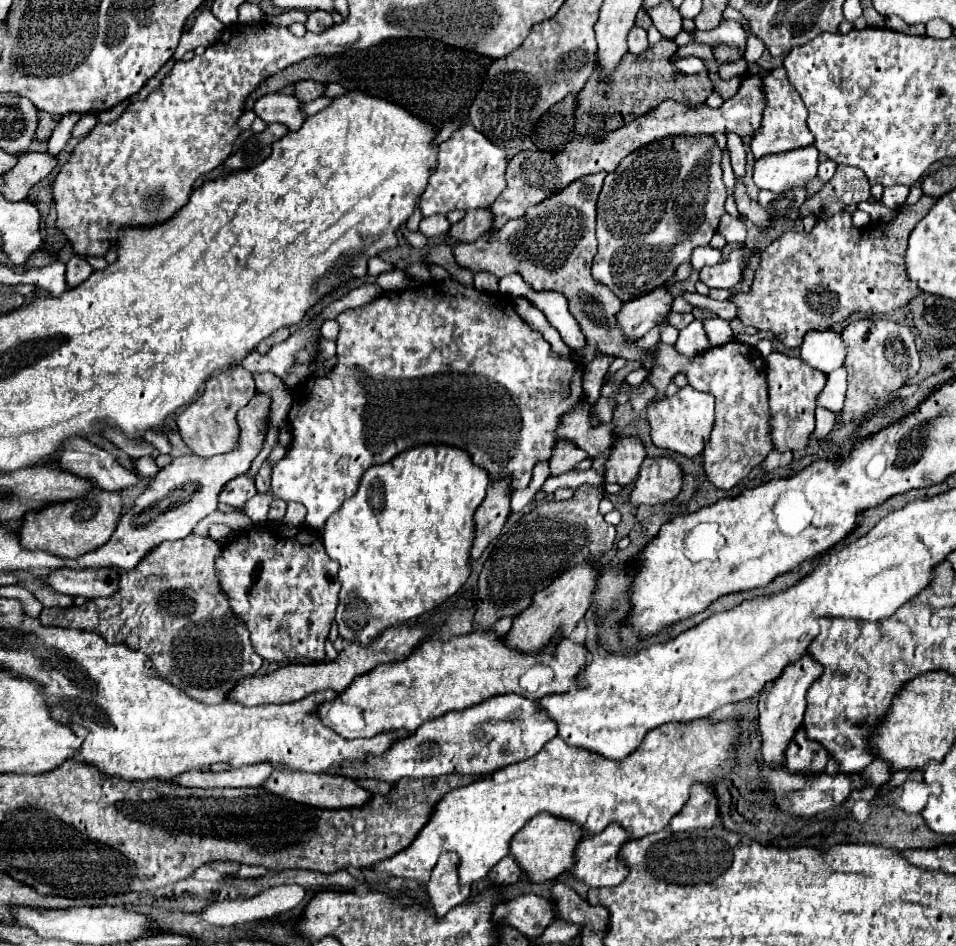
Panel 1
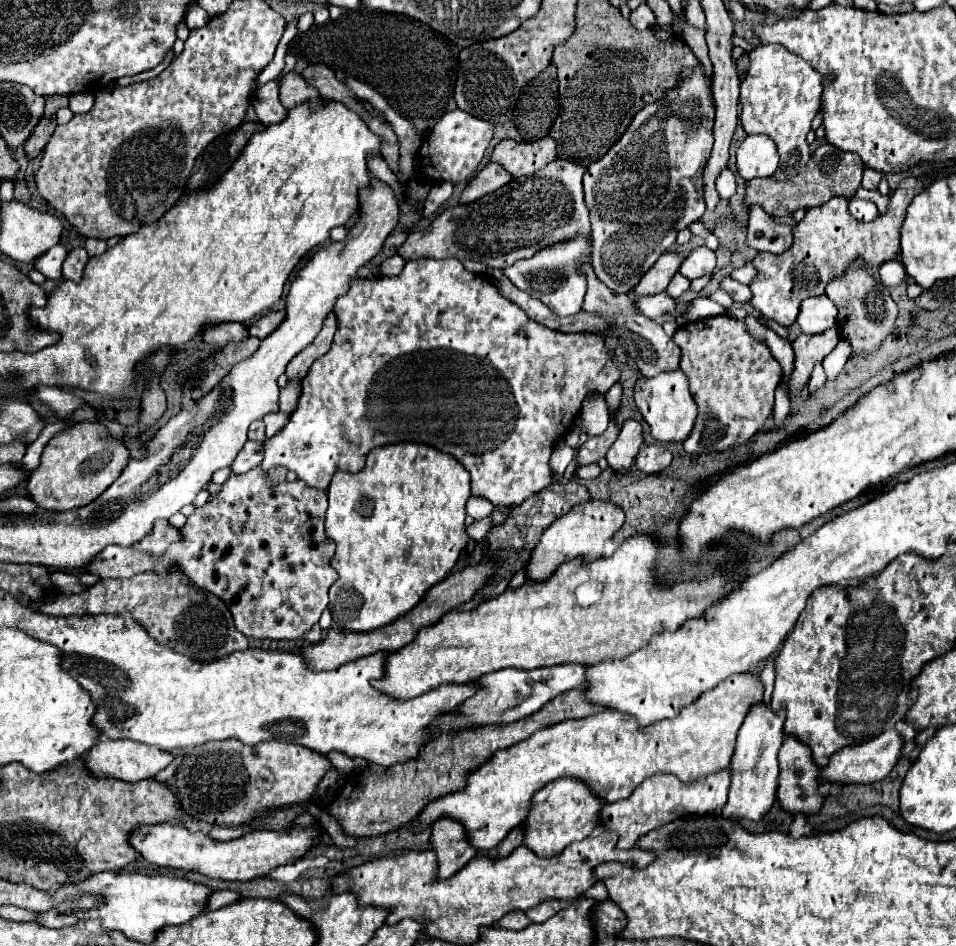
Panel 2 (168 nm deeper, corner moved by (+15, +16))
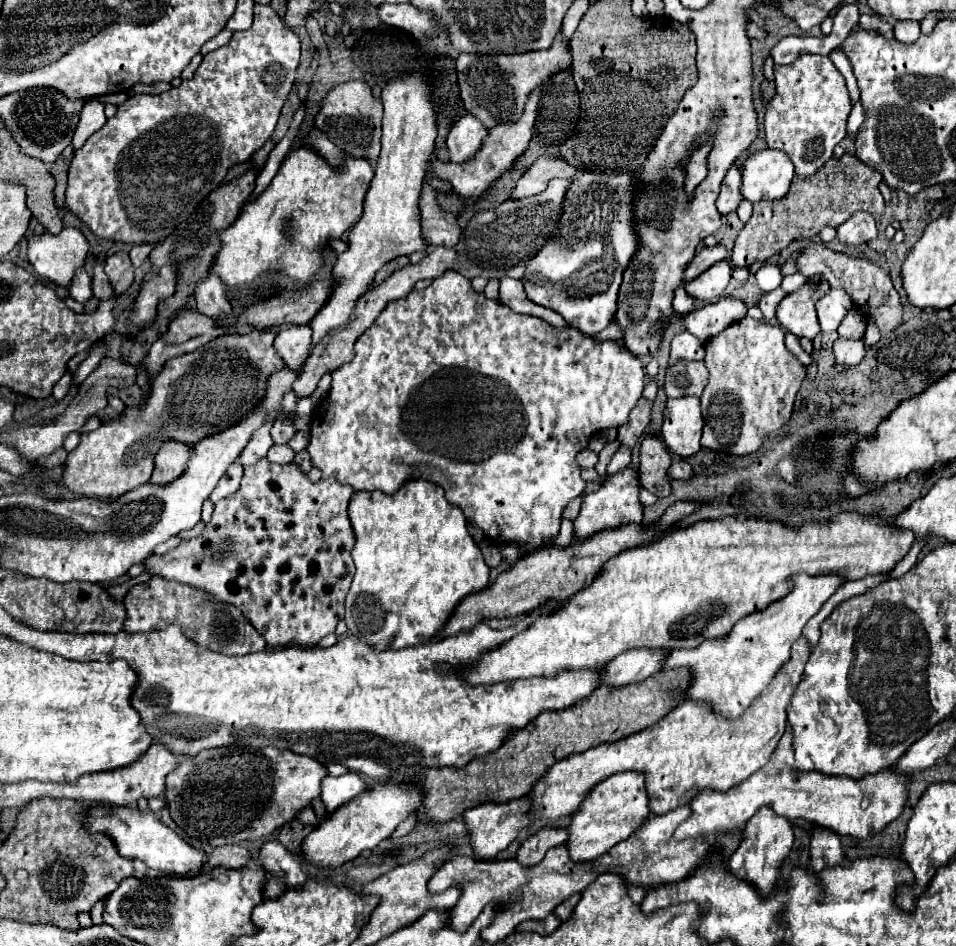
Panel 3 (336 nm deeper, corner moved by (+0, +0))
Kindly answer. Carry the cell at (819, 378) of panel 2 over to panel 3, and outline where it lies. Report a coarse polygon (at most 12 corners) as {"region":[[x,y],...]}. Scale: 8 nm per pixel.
{"region":[[864,336],[836,338],[836,362],[844,368],[864,358]]}

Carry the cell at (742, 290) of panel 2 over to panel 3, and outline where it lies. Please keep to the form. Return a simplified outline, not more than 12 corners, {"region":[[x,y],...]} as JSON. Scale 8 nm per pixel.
{"region":[[776,288],[760,298],[766,320],[774,318],[776,308],[786,292]]}

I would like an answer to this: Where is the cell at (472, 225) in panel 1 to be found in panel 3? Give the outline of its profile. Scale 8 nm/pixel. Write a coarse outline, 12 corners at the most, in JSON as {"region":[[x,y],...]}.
{"region":[[540,156],[512,198],[540,194],[552,178],[572,178],[562,156]]}

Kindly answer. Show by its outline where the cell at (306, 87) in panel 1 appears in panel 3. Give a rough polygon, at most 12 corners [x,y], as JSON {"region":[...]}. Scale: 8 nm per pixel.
{"region":[[422,186],[420,220],[430,246],[452,248],[462,230],[436,208],[434,188]]}

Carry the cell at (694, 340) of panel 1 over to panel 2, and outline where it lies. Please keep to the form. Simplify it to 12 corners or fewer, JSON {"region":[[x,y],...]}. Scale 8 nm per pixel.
{"region":[[709,298],[683,306],[685,324],[725,314],[727,308]]}

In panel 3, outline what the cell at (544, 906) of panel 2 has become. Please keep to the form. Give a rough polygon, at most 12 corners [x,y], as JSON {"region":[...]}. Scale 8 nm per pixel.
{"region":[[580,894],[564,900],[554,912],[560,920],[572,916],[574,906],[580,900]]}

